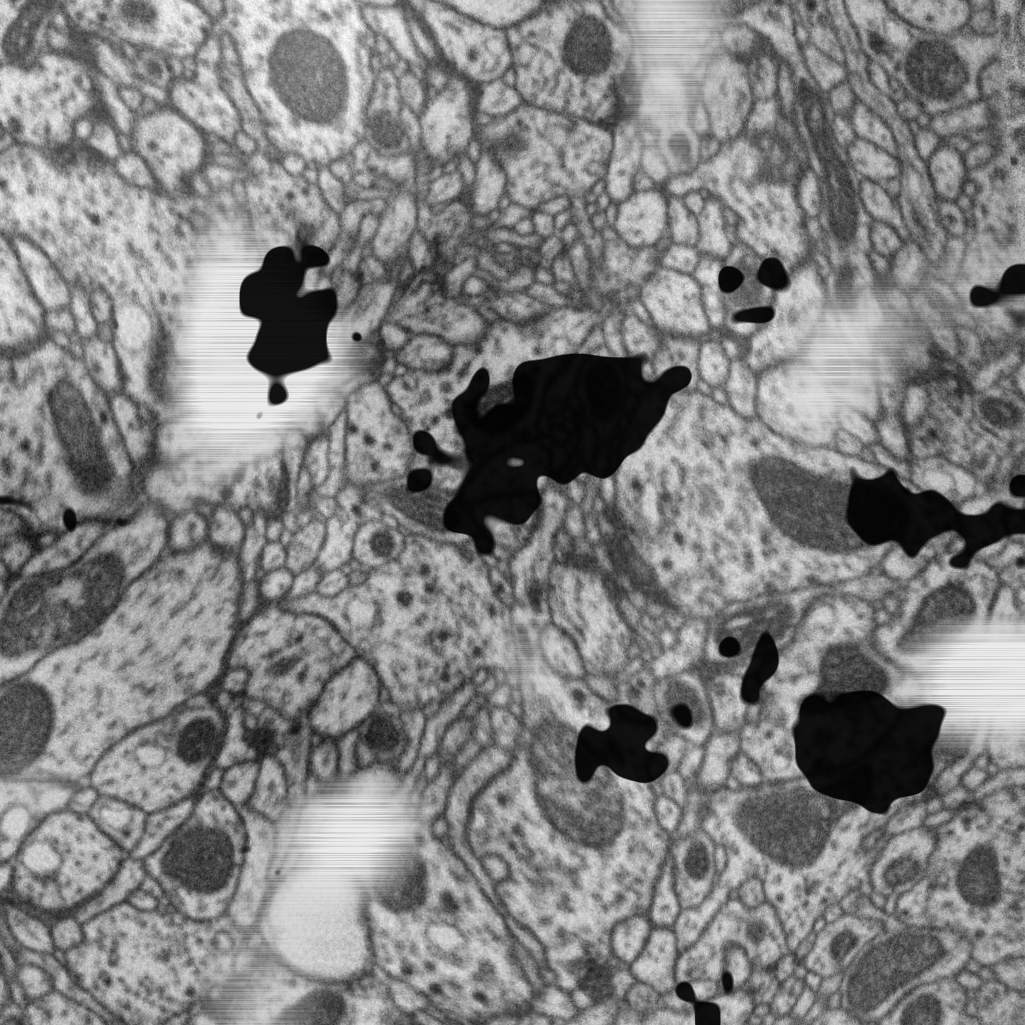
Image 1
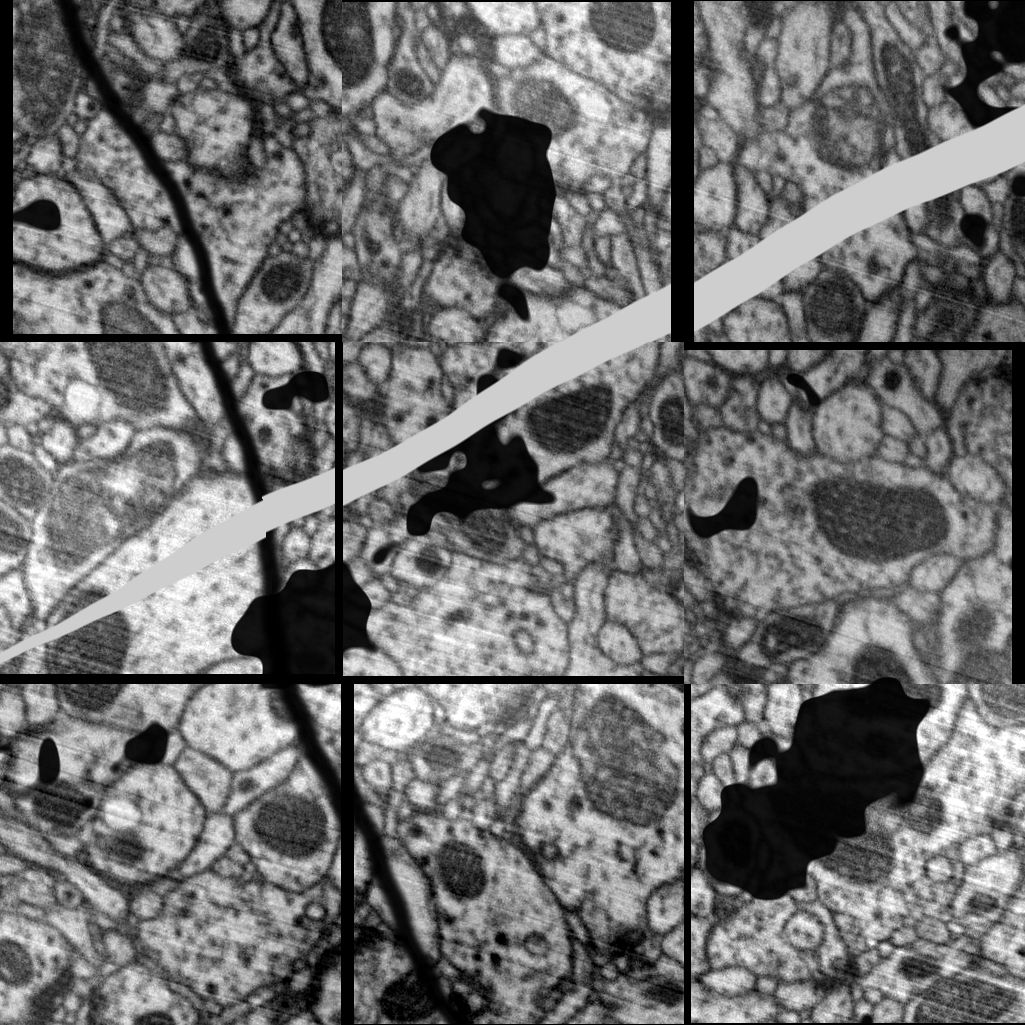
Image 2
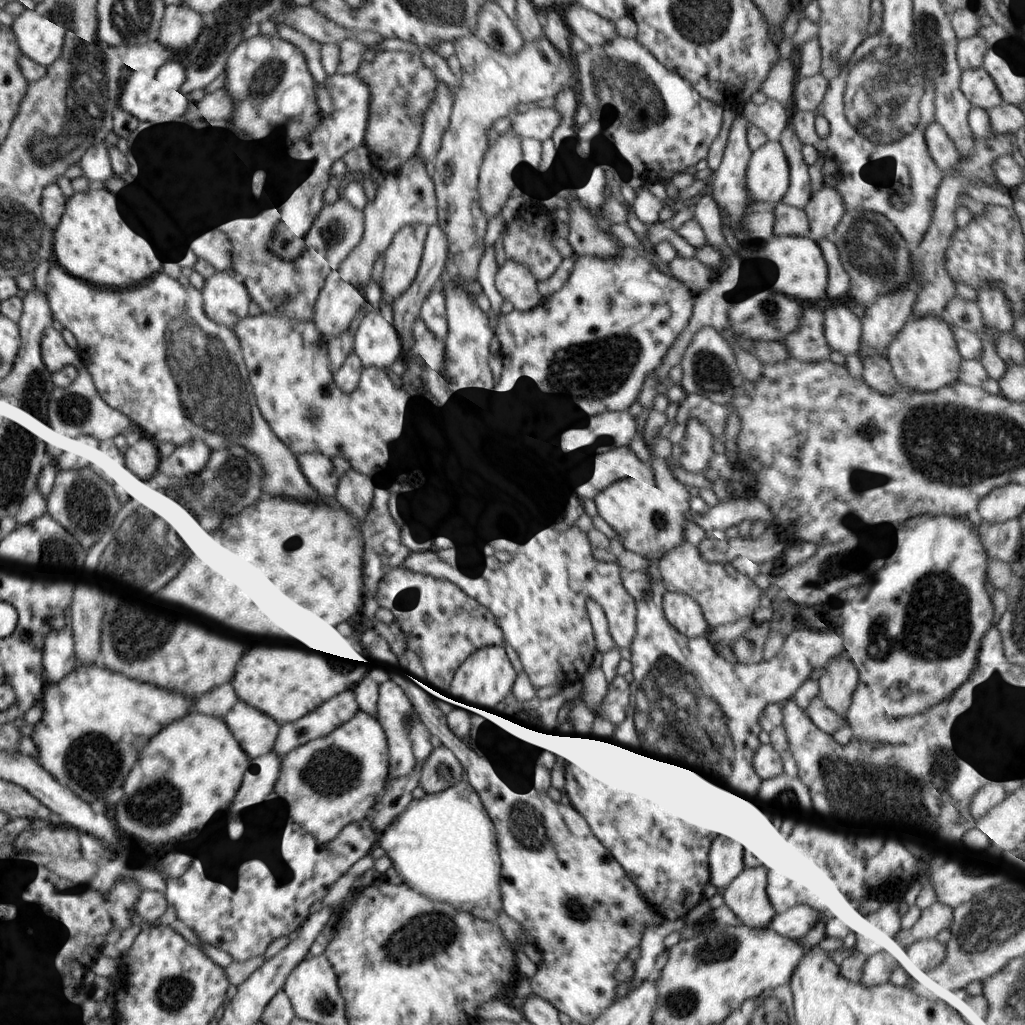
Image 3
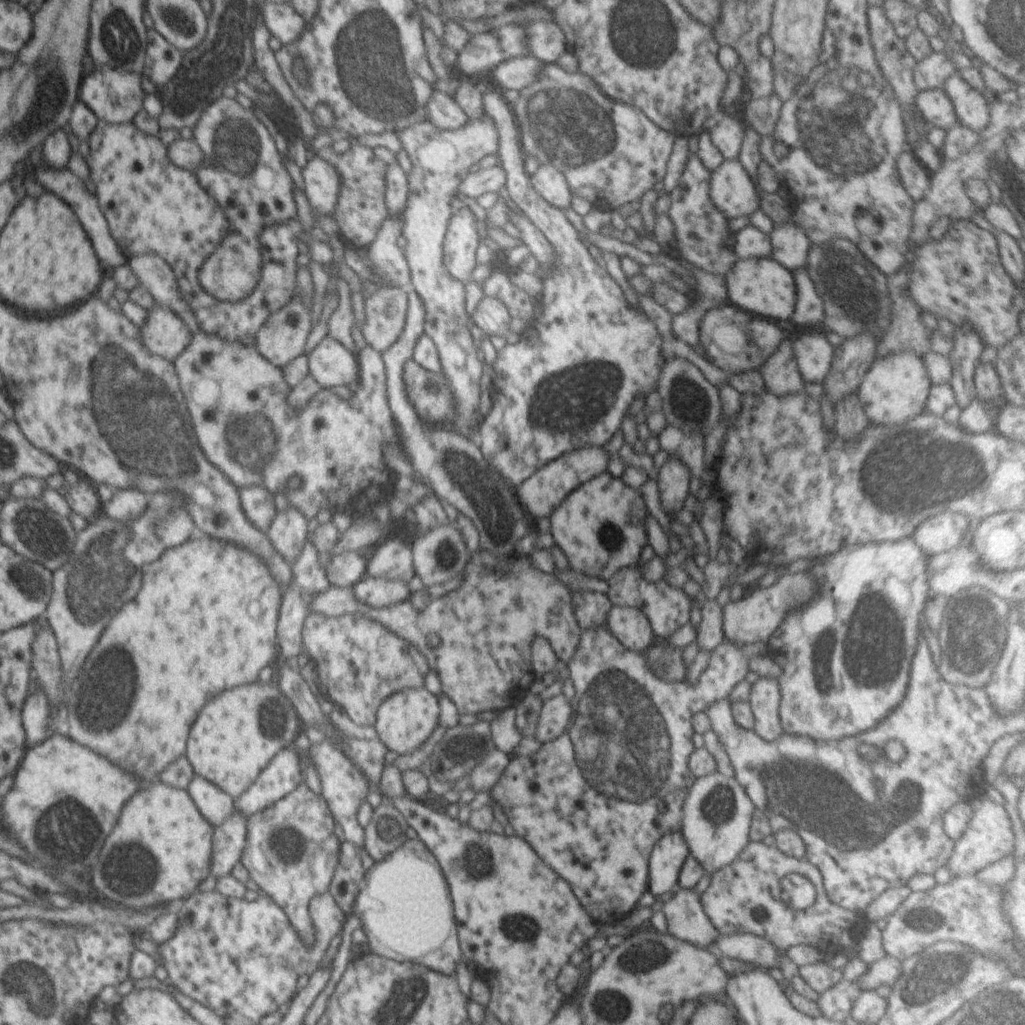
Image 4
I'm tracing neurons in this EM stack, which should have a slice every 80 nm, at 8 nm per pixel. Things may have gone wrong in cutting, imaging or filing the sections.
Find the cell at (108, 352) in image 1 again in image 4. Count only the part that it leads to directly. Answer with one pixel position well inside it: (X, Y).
(164, 333)

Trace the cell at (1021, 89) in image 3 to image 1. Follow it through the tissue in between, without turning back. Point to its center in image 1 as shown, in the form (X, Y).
(867, 124)

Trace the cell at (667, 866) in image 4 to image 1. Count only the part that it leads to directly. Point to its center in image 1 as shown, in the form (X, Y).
(630, 937)

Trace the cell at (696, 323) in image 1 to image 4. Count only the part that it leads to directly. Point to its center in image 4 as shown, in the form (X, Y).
(762, 286)

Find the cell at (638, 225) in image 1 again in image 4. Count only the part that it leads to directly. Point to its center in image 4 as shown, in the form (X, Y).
(734, 190)

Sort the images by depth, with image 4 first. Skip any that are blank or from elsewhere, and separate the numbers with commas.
4, 3, 2, 1

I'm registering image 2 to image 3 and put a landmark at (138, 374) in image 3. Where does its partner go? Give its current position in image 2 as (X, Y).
(55, 360)

